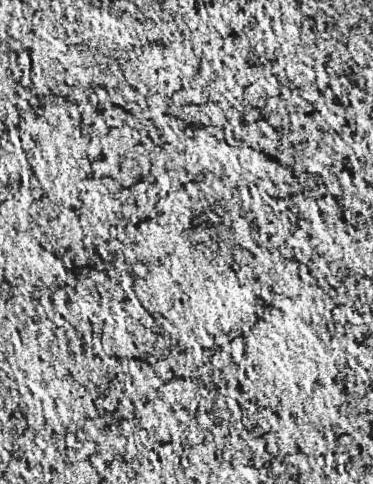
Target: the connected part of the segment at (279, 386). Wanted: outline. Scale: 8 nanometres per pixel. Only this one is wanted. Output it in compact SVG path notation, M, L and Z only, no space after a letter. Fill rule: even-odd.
M282 257L275 271L266 309L246 335L246 351L238 363L236 377L252 401L272 409L280 417L288 417L302 409L310 391L334 385L338 377L338 353L330 339L336 321L328 293L298 259Z

